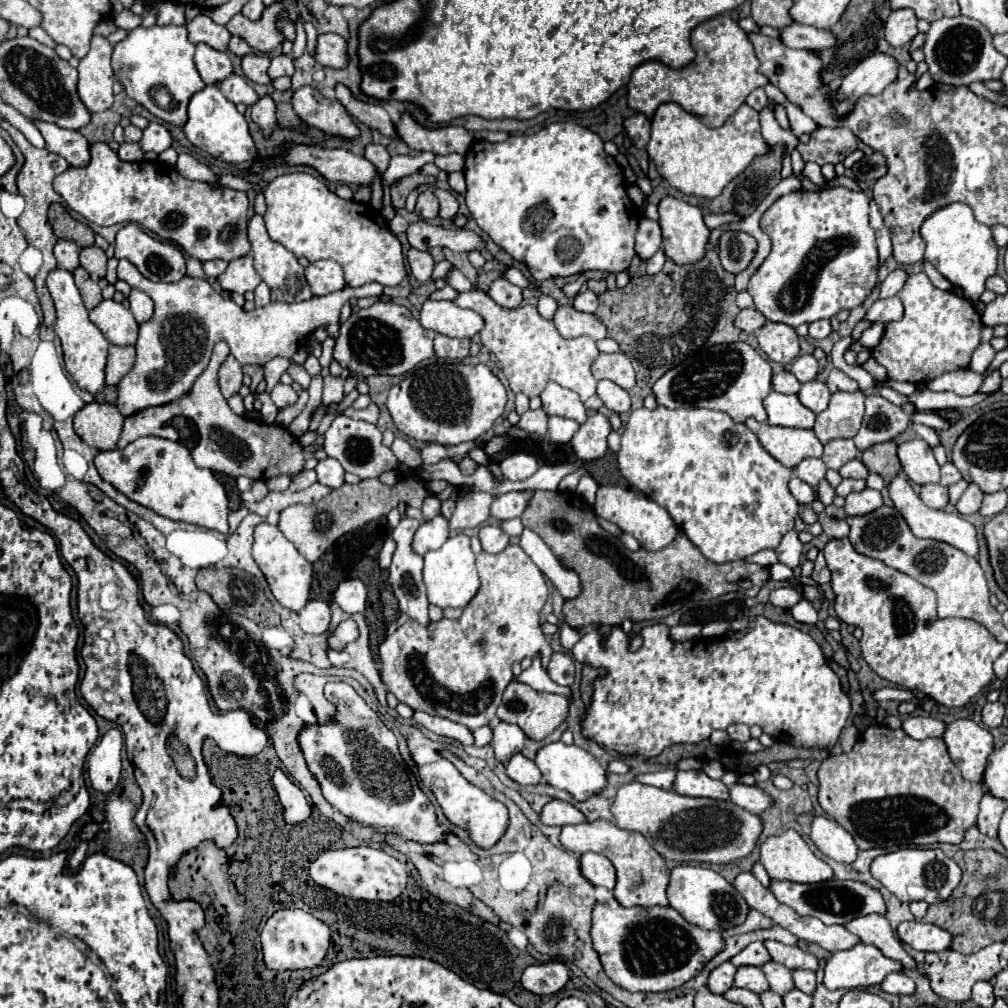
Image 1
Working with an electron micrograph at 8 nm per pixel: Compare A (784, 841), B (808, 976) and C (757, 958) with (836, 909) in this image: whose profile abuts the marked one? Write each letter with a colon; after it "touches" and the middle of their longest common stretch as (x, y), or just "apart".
A: touches (801, 882)
B: apart
C: apart

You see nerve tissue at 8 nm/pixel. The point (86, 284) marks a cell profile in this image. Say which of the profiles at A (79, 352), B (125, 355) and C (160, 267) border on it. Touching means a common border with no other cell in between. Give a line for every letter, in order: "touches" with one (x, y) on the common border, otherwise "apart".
A: touches (79, 292)
B: apart
C: apart

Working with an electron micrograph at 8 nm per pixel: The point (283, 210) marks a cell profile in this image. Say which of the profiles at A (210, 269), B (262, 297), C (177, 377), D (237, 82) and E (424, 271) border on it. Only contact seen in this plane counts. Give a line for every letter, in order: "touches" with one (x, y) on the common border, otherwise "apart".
A: apart
B: apart
C: touches (365, 283)
D: apart
E: touches (407, 263)

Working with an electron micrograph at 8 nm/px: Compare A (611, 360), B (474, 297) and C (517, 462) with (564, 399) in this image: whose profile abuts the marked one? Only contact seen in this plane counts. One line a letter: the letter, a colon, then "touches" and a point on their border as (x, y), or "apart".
A: apart
B: touches (564, 387)
C: apart

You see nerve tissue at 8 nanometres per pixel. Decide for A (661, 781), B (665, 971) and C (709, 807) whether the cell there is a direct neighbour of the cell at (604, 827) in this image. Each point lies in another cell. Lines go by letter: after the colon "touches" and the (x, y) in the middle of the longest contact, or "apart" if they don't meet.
A: apart
B: touches (637, 904)
C: touches (647, 840)

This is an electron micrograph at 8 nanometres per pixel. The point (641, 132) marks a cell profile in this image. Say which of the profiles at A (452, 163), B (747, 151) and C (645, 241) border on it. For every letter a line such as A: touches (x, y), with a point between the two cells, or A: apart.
A: apart
B: touches (650, 133)
C: apart

